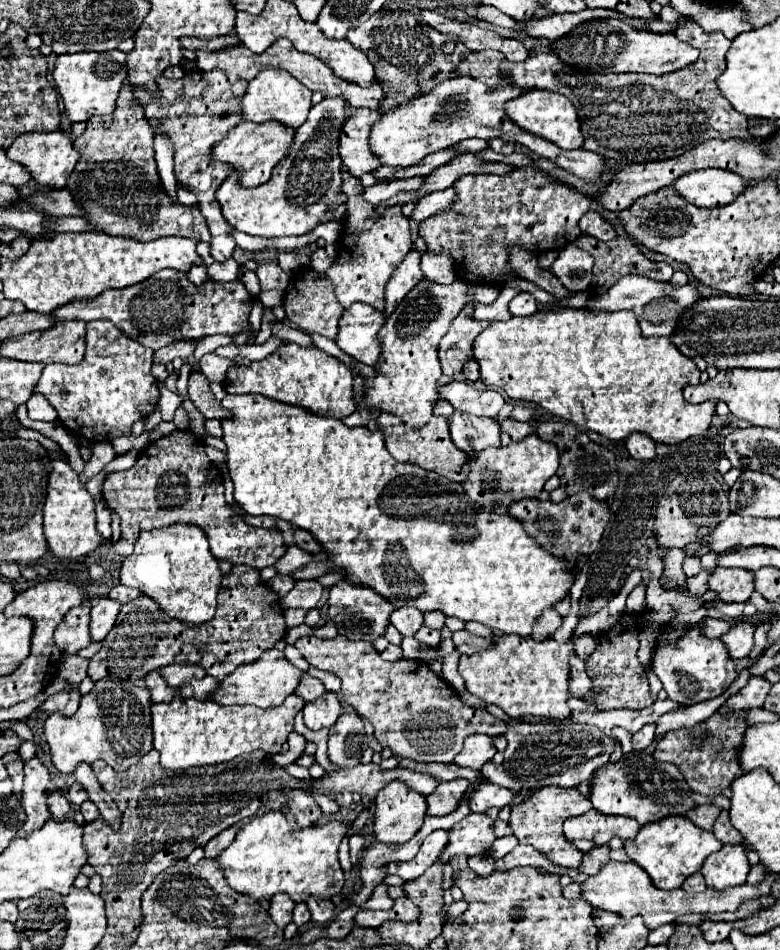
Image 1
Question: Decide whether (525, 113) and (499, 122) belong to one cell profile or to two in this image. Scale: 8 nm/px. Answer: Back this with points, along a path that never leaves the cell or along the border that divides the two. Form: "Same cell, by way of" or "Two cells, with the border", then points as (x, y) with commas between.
Two cells, with the border (525, 89), (517, 98), (508, 100), (505, 103), (506, 114), (521, 129), (537, 134), (537, 137), (545, 138), (545, 141), (552, 143)

